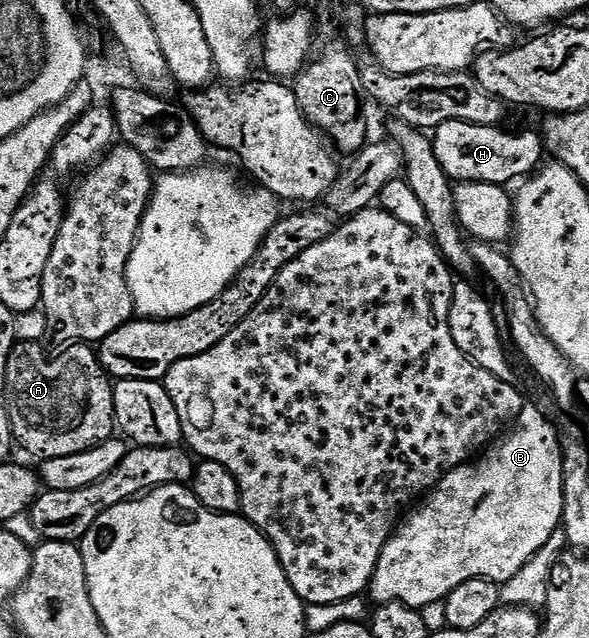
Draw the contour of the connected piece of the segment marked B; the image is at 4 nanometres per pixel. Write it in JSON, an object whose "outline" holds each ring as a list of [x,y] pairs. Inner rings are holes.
{"outline":[[[531,403],[524,404],[521,415],[494,444],[482,450],[478,456],[468,461],[466,465],[459,465],[453,471],[446,473],[444,477],[439,480],[439,484],[436,485],[430,493],[426,494],[422,504],[412,508],[410,512],[402,518],[401,524],[396,528],[395,532],[391,534],[391,538],[387,540],[385,547],[381,551],[381,559],[377,563],[375,574],[369,586],[369,597],[372,597],[375,603],[379,605],[388,605],[390,601],[399,601],[403,605],[409,606],[410,609],[421,610],[426,604],[446,601],[453,590],[457,587],[461,587],[461,583],[465,583],[469,579],[483,577],[487,581],[496,583],[506,583],[509,579],[513,579],[513,575],[517,575],[521,572],[525,567],[525,563],[529,563],[529,559],[533,559],[533,555],[537,555],[537,551],[541,551],[541,547],[548,545],[556,534],[560,532],[563,519],[562,462],[563,447],[561,444],[561,436],[559,437],[558,431],[551,426],[550,419],[547,418],[537,406],[531,405]]]}

